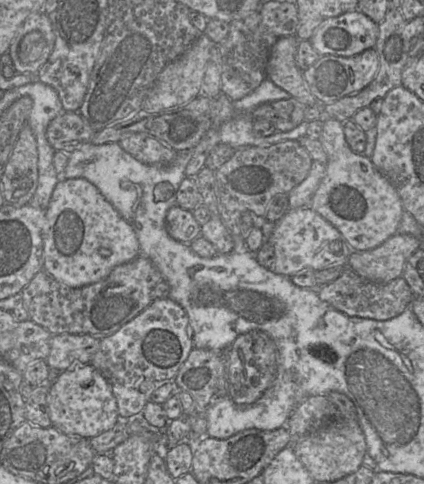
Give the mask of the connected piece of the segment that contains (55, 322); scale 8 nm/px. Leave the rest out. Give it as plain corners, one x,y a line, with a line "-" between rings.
142,254
115,267
105,279
79,288
62,284
41,270
22,290
21,302
29,313
29,319
53,335
89,334
104,338
118,331
151,304
152,290
162,279
153,262

